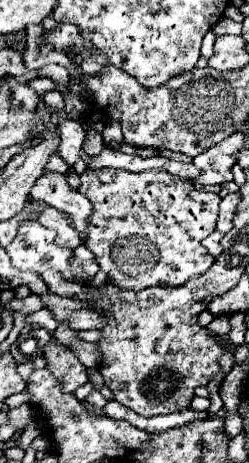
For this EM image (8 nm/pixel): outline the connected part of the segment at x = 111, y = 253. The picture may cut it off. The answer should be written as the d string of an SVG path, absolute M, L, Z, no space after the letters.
M85 170L81 174L79 192L93 204L93 220L89 222L89 240L85 246L95 254L101 270L113 284L129 290L143 290L153 284L181 286L191 276L199 276L213 266L213 256L203 248L201 240L215 230L221 198L203 190L195 190L191 180L183 180L159 170L129 172L129 170Z

